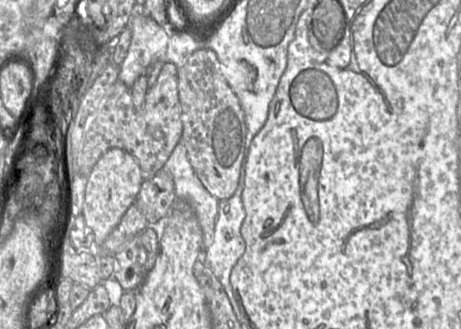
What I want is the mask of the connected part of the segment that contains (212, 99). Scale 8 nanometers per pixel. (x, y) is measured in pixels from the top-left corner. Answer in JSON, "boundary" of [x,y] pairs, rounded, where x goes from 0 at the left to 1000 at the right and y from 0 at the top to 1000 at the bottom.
{"boundary":[[[449,143],[423,152],[397,201],[384,207],[386,295],[395,368],[390,432],[401,444],[406,480],[443,571],[473,608],[503,599],[521,538],[529,462],[534,380],[521,307],[477,216],[466,158]]]}

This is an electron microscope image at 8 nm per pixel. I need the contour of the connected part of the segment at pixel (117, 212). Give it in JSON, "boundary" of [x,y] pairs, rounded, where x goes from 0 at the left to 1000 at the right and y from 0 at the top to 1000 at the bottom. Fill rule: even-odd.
{"boundary":[[[239,450],[213,483],[191,535],[178,632],[184,681],[202,708],[206,754],[223,742],[293,614],[308,553],[299,492],[271,456]]]}

